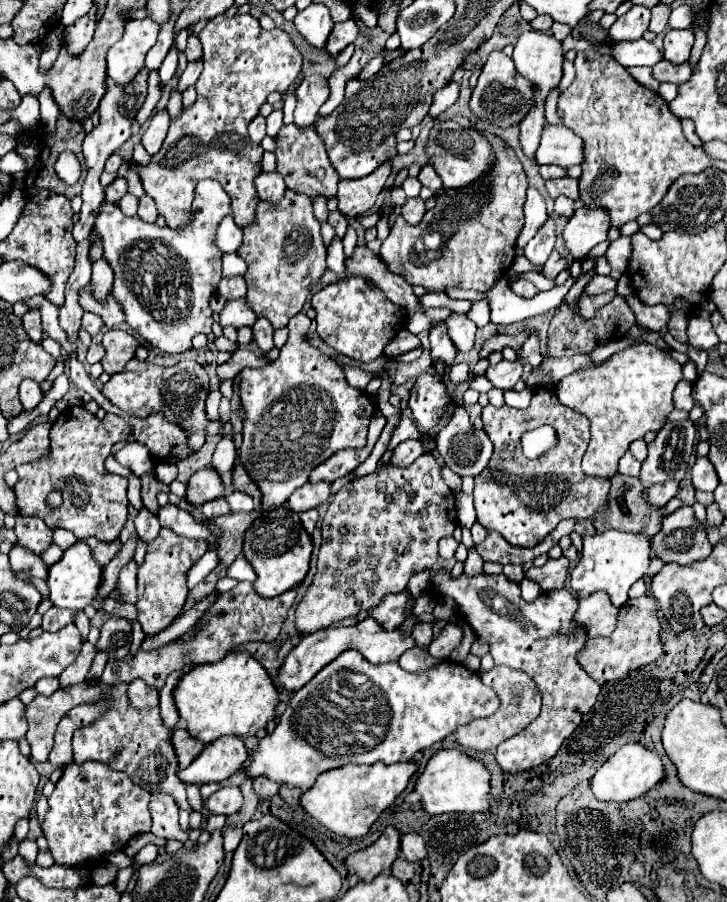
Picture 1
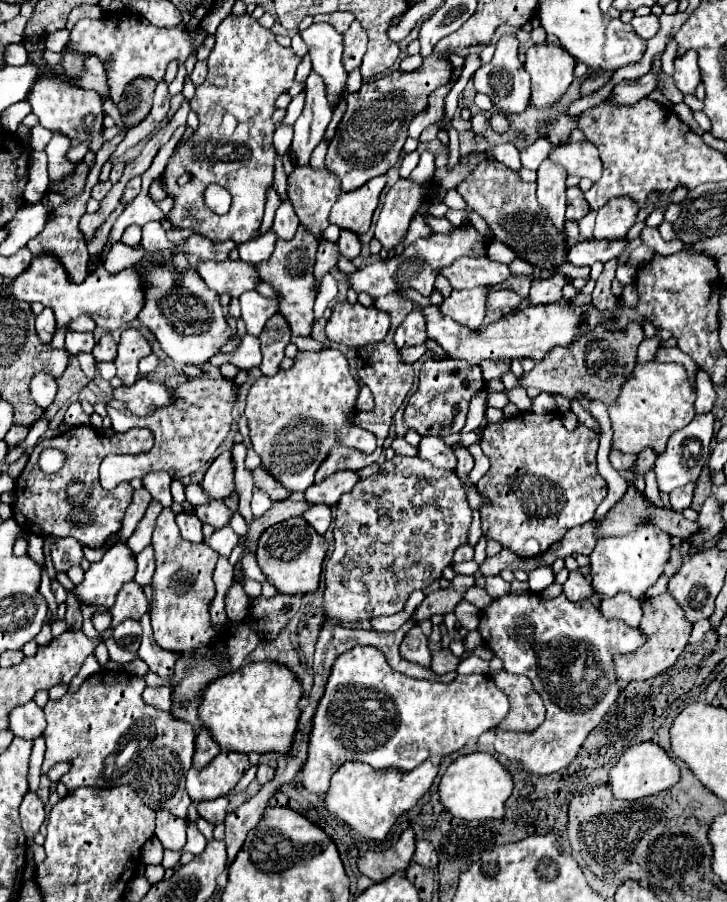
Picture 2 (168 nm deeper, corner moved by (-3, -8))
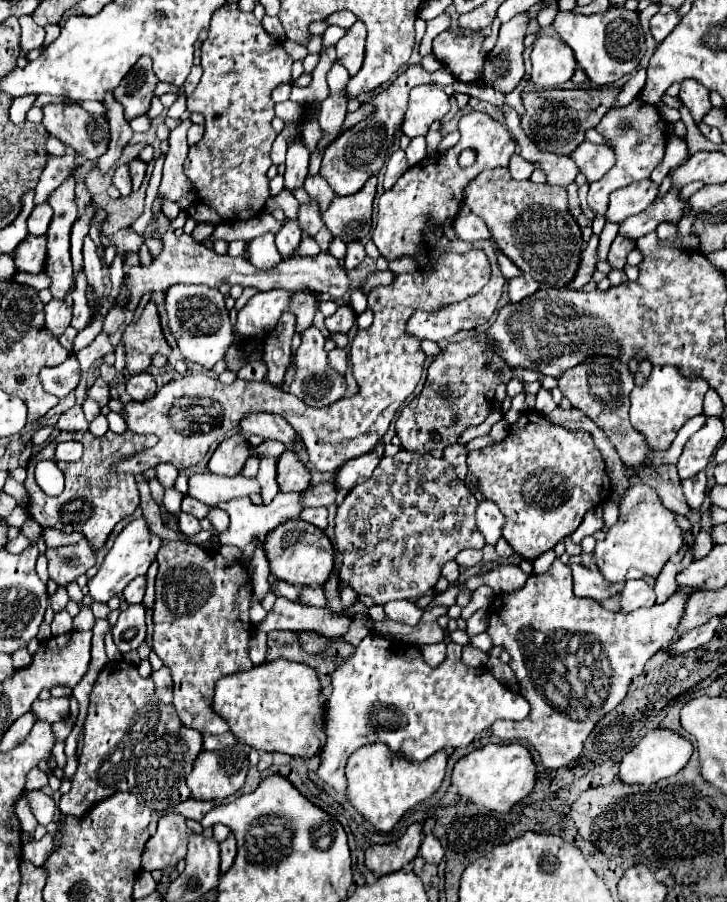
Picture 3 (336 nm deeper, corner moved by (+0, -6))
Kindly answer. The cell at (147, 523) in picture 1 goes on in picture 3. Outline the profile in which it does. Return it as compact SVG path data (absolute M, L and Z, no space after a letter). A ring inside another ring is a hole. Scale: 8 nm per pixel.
M139 576L135 578L133 582L127 584L127 588L123 590L123 598L129 602L129 604L139 604L143 600L143 594L145 594L145 576Z

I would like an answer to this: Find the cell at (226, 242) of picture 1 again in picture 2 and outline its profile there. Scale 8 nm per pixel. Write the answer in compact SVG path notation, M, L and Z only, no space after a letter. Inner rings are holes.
M268 230L266 234L258 236L256 240L250 240L250 242L240 244L238 246L240 260L242 262L248 262L248 264L260 264L260 262L268 260L272 256L272 252L274 252L276 240L278 240L278 236Z

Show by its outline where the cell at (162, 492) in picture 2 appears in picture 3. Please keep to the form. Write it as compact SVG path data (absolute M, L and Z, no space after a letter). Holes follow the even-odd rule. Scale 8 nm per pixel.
M157 464L155 466L155 478L159 480L159 484L163 488L171 488L175 484L175 478L177 478L177 468L171 466L171 464Z

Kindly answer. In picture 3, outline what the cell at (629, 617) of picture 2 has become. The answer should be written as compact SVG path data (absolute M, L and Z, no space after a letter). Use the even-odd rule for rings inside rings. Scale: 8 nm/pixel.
M627 580L619 594L621 612L633 612L637 608L649 608L655 604L653 586L647 580Z

